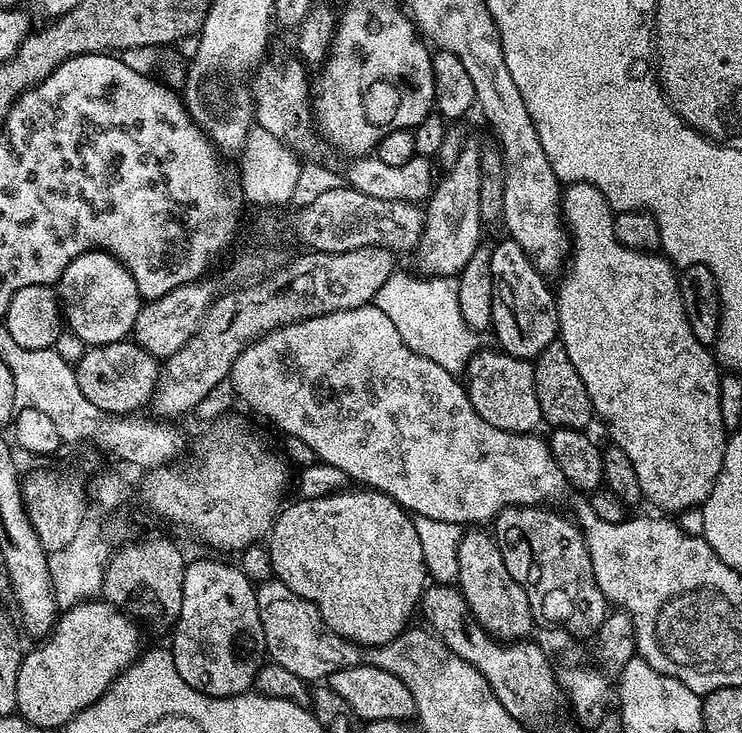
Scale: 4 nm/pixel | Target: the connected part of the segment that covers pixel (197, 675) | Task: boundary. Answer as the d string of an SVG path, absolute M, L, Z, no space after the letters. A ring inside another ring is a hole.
M189 559L182 582L182 610L170 635L170 651L178 674L182 674L182 682L207 696L239 696L241 692L249 691L262 667L260 655L263 657L266 652L253 581L248 580L235 563Z

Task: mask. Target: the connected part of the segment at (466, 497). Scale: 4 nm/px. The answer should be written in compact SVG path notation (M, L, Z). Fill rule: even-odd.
M375 303L363 304L354 310L338 310L330 314L299 320L260 336L247 344L232 364L230 388L233 393L237 392L254 411L261 412L262 415L273 420L282 431L286 432L287 437L304 442L317 461L340 467L349 481L357 480L360 483L357 485L384 492L390 498L397 500L409 513L424 515L427 519L438 519L439 522L461 526L480 526L483 525L480 524L483 520L491 521L504 508L509 508L513 504L552 506L557 503L555 500L562 499L570 492L562 470L558 470L558 462L554 462L550 454L547 439L539 440L536 437L538 435L527 432L507 432L504 429L496 429L485 419L480 418L474 406L471 405L470 398L465 392L465 385L458 379L457 373L442 370L438 362L430 362L430 358L410 350L410 346L402 342L402 334L394 330L394 322L390 322L390 318L386 318L386 314L376 308Z

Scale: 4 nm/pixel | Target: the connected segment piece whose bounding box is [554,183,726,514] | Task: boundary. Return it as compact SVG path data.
M569 184L562 192L562 219L567 227L570 237L570 259L559 277L560 289L555 289L556 313L560 323L558 333L559 343L564 345L566 354L570 354L570 362L574 362L574 370L578 370L578 378L586 386L586 394L590 394L592 411L597 417L604 419L604 424L608 427L608 432L612 435L611 443L617 448L621 448L630 458L634 466L634 474L638 474L638 486L640 495L645 501L649 500L653 504L653 509L663 510L668 514L680 512L683 508L692 508L703 505L705 498L714 490L714 482L722 470L724 461L724 445L726 443L726 429L722 422L722 406L718 406L718 386L722 375L721 369L716 369L717 357L711 356L709 345L698 342L694 338L694 330L690 330L690 322L686 318L686 310L682 306L680 297L680 281L677 269L671 260L663 254L655 251L639 252L633 248L628 248L614 234L612 222L614 213L611 206L606 202L606 198L594 186L589 184Z

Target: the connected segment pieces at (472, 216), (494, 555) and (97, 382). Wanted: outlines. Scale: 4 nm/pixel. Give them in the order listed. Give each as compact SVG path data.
M465 139L458 162L447 169L448 176L439 177L424 208L424 229L414 249L416 264L425 277L455 277L463 270L474 250L482 244L479 216L479 158L481 145Z
M468 530L460 537L458 546L458 572L456 580L460 595L468 601L472 616L493 638L515 642L531 637L534 621L526 590L514 582L495 539L484 530Z
M125 338L118 342L109 344L93 344L85 347L82 358L74 365L76 377L78 378L78 387L82 394L86 394L89 402L94 402L98 410L109 413L113 416L127 416L141 411L140 407L147 405L152 399L156 389L156 380L160 377L161 361L151 353L147 352L141 344Z

